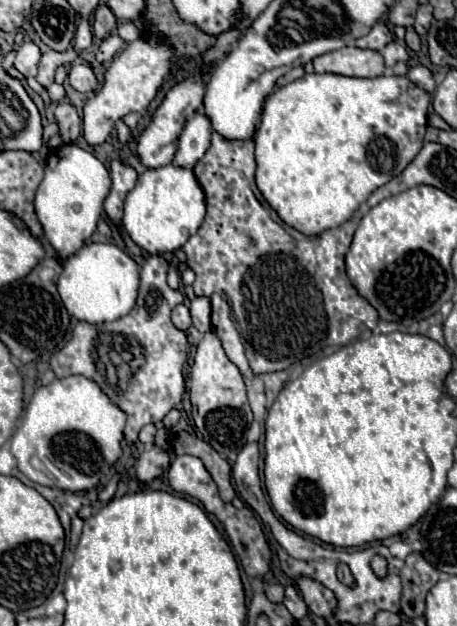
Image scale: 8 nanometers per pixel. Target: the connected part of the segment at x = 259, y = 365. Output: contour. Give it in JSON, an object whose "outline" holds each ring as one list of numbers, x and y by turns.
{"outline":[[212,133,210,149,194,165,194,175,206,193,208,213,198,233,190,237,182,249,188,257,188,267,192,267,196,273,196,281,192,285,196,295,210,297,212,293,220,293,230,303,240,325,248,363,254,375,262,375,288,369,292,363,318,355,326,347,348,345,352,337,358,339,360,333,374,331,380,323,380,317,366,299,358,297,344,269,344,255,350,249,352,235,362,217,360,211,356,211,344,225,328,229,322,235,306,237,296,231,296,237,292,237,258,201,254,171,254,139,234,141,222,137,220,133]]}

